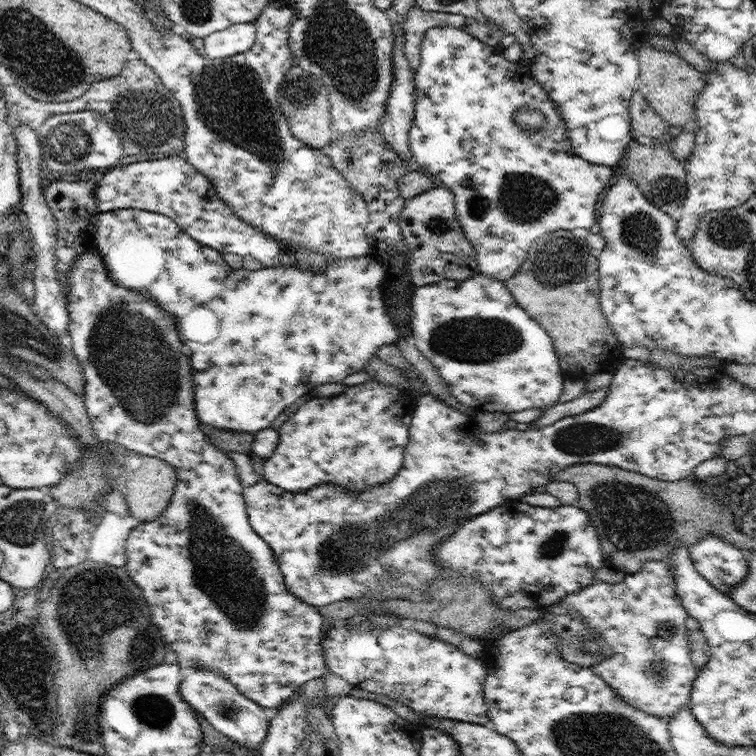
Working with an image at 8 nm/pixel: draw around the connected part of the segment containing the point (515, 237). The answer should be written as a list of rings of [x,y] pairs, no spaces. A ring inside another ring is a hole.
[[[451,27],[430,28],[425,32],[423,41],[421,42],[421,63],[414,71],[415,78],[415,101],[414,101],[414,120],[409,130],[409,147],[412,154],[414,167],[430,174],[437,183],[449,188],[455,196],[455,215],[460,221],[460,226],[464,229],[464,235],[468,237],[468,242],[472,244],[472,248],[476,251],[478,272],[491,276],[494,280],[506,283],[512,278],[518,268],[522,266],[526,252],[530,246],[540,236],[545,233],[568,230],[576,232],[582,228],[590,228],[594,224],[594,206],[600,198],[598,194],[603,194],[608,188],[610,178],[612,178],[612,168],[609,166],[592,164],[585,161],[580,155],[574,151],[569,139],[565,122],[561,119],[556,103],[549,98],[548,93],[533,79],[531,68],[522,64],[520,60],[512,61],[507,59],[503,54],[504,47],[499,45],[490,46],[466,30],[460,30]],[[522,107],[537,108],[546,115],[546,122],[543,128],[539,130],[524,130],[515,122],[514,117],[517,110]]]

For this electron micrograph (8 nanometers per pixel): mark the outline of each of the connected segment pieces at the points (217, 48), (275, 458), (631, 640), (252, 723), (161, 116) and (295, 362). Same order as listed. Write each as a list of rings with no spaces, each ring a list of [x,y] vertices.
[[[254,23],[232,24],[203,38],[204,52],[211,59],[221,59],[246,52],[256,38]]]
[[[368,380],[364,383],[363,389],[355,386],[347,386],[344,392],[331,397],[314,397],[311,400],[301,403],[298,410],[280,427],[279,443],[272,453],[272,456],[266,457],[263,466],[264,476],[269,483],[275,484],[277,487],[288,492],[304,492],[324,483],[338,483],[347,491],[352,491],[354,494],[364,494],[367,488],[374,488],[376,485],[382,484],[392,480],[396,473],[403,467],[403,456],[405,453],[405,446],[409,439],[409,428],[412,420],[412,413],[415,411],[417,399],[412,393],[399,392],[396,385],[387,385],[378,383],[375,380]]]
[[[646,562],[638,572],[626,573],[624,580],[619,583],[596,581],[546,608],[547,612],[554,614],[567,614],[567,612],[581,614],[588,630],[599,634],[613,652],[592,666],[591,671],[611,686],[628,705],[662,720],[670,720],[680,708],[690,705],[692,685],[699,673],[691,659],[689,630],[686,626],[689,614],[677,597],[673,576],[675,576],[674,571],[668,562]]]
[[[199,666],[179,684],[183,700],[188,702],[199,715],[218,732],[232,739],[234,743],[248,750],[257,750],[264,743],[275,711],[263,709],[256,702],[244,696],[231,682],[211,668]]]
[[[142,59],[127,61],[118,76],[93,82],[80,98],[76,98],[72,102],[54,101],[54,112],[71,113],[78,111],[97,112],[111,124],[111,127],[116,131],[124,145],[125,155],[120,160],[120,165],[132,164],[136,160],[156,160],[168,156],[184,155],[185,120],[181,104],[168,88],[162,84],[160,77]]]
[[[123,208],[99,213],[96,224],[96,247],[114,284],[128,288],[132,292],[142,292],[146,298],[154,299],[165,311],[175,318],[178,334],[186,347],[190,348],[189,360],[194,371],[195,409],[200,423],[232,431],[255,434],[268,428],[274,419],[292,403],[298,402],[306,392],[311,392],[319,384],[343,382],[346,376],[364,371],[366,364],[374,358],[382,345],[396,343],[401,336],[391,316],[387,313],[381,286],[386,271],[380,262],[370,256],[348,258],[327,263],[323,272],[311,272],[296,265],[263,267],[261,269],[230,268],[223,254],[193,240],[176,222],[157,212]]]

